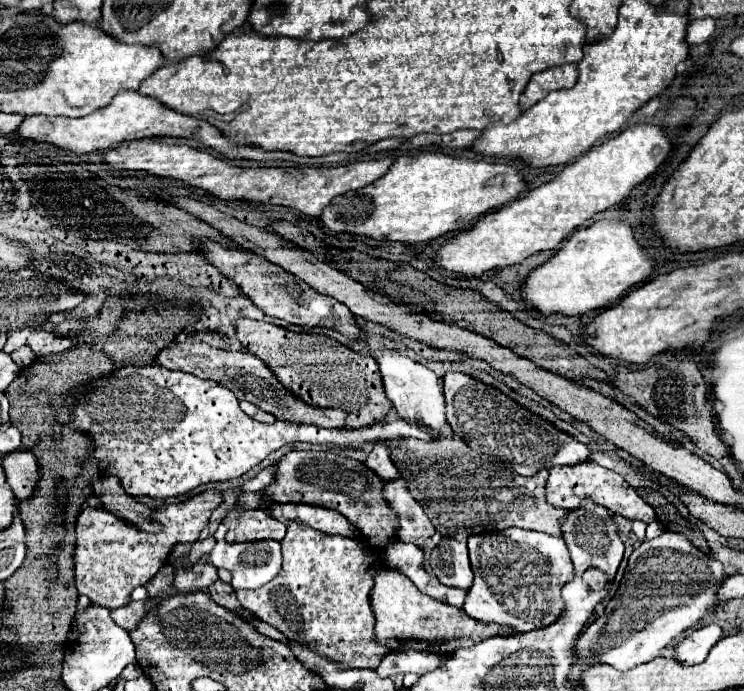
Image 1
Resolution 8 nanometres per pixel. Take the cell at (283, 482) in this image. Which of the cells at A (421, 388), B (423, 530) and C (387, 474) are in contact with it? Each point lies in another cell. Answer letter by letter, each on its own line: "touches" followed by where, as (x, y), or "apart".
A: apart
B: touches (391, 508)
C: touches (374, 472)

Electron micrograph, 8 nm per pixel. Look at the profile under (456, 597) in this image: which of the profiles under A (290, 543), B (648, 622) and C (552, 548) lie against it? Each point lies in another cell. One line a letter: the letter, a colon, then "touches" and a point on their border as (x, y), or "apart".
A: touches (384, 559)
B: apart
C: touches (464, 599)

